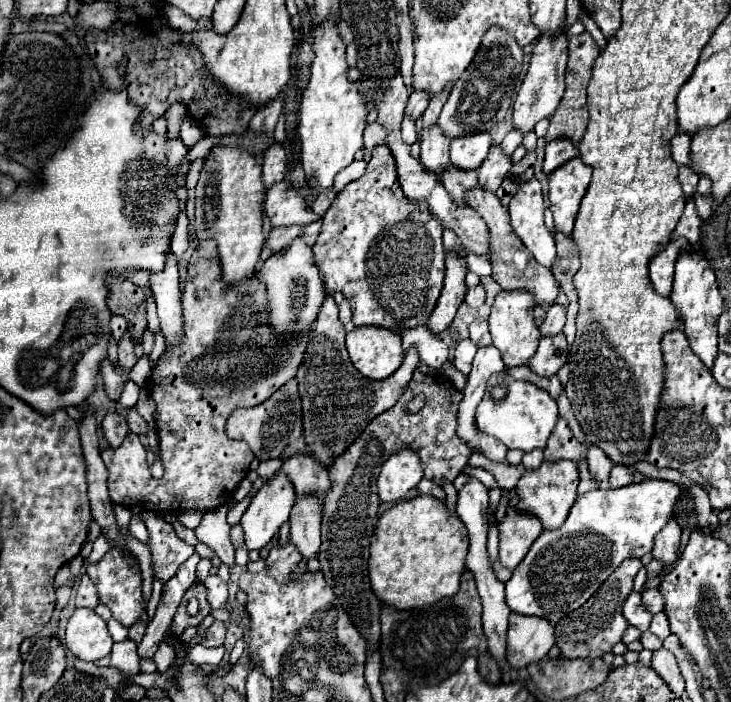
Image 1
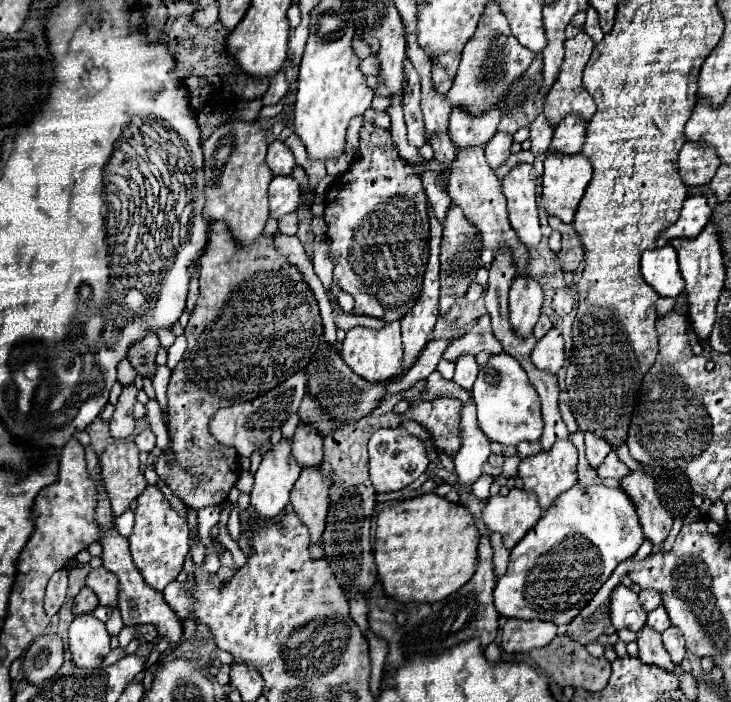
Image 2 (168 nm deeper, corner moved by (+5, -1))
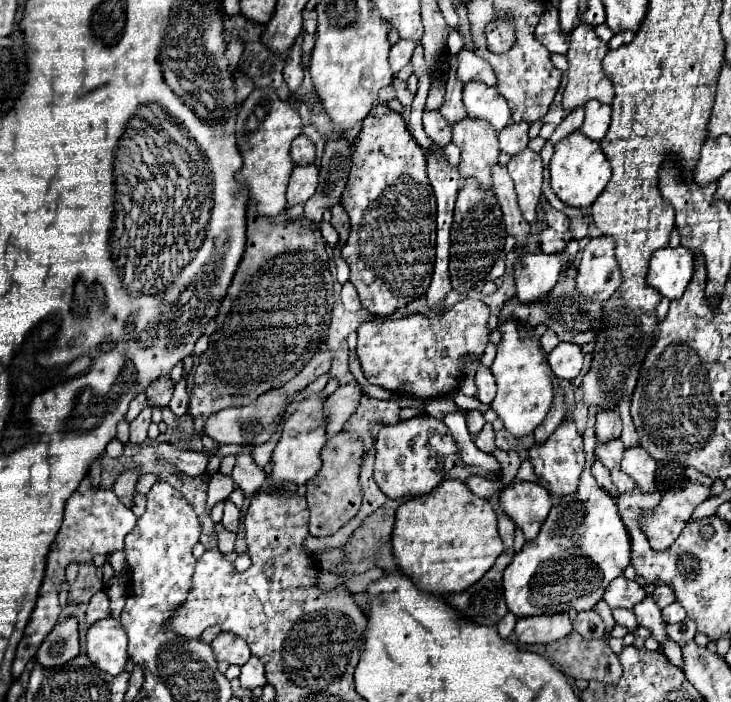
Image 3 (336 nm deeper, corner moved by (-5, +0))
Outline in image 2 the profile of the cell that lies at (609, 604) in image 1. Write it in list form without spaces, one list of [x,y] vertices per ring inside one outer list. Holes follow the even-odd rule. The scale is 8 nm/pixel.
[[[644,540],[640,550],[636,552],[634,558],[624,560],[622,564],[618,564],[618,568],[614,570],[614,574],[606,580],[606,584],[594,594],[594,598],[588,602],[588,606],[568,624],[568,636],[572,636],[576,642],[580,644],[588,644],[594,642],[598,636],[604,634],[604,628],[610,624],[610,614],[608,614],[608,604],[610,604],[610,594],[612,590],[620,584],[620,578],[628,574],[630,566],[636,560],[644,560],[654,546],[650,546],[650,540]]]

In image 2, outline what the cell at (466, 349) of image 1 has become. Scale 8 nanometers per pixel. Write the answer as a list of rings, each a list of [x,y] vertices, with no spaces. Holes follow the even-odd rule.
[[[462,356],[456,362],[456,374],[454,374],[454,382],[466,390],[472,390],[474,380],[478,376],[478,364],[474,360],[474,356]]]

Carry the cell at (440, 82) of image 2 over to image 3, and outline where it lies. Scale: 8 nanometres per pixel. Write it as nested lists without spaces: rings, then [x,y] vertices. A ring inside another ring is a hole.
[[[462,49],[456,55],[456,79],[460,83],[470,83],[470,81],[480,81],[484,85],[494,85],[496,83],[496,75],[492,75],[492,67],[488,67],[488,63],[484,63],[484,59],[476,57],[472,51]]]

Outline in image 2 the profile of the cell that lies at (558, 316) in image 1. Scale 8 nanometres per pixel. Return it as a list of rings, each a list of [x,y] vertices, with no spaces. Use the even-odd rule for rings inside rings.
[[[564,286],[564,288],[560,288],[560,290],[556,292],[556,296],[554,296],[554,312],[556,312],[558,316],[566,316],[566,314],[574,308],[574,302],[576,302],[574,292],[572,292],[568,286]]]

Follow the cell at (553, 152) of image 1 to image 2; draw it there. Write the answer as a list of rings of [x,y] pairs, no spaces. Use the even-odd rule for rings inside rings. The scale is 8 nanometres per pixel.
[[[574,114],[566,116],[554,132],[550,152],[564,152],[564,154],[580,152],[586,136],[586,124],[588,122],[582,120],[580,116],[574,116]]]

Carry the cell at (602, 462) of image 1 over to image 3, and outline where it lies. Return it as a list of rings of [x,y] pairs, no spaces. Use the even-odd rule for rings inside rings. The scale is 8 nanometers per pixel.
[[[598,411],[596,419],[596,439],[598,443],[608,443],[614,439],[620,439],[622,423],[620,423],[620,413],[616,411]]]

